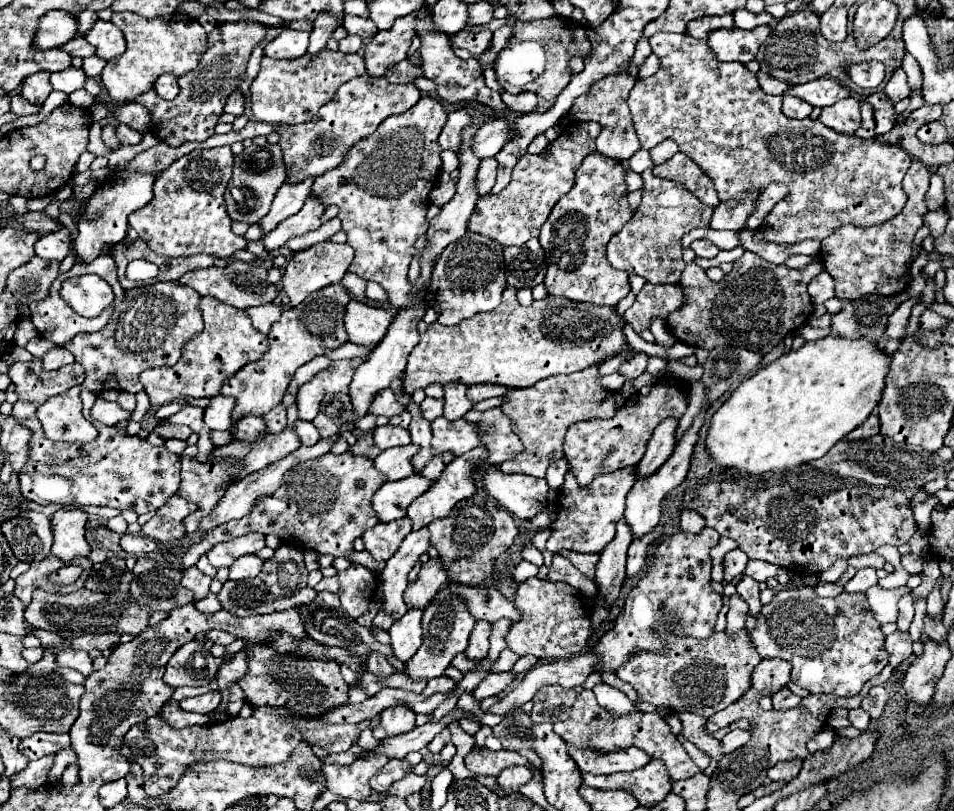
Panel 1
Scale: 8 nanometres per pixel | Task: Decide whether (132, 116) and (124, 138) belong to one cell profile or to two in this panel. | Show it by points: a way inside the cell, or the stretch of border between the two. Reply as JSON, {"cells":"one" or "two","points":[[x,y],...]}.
{"cells":"two","points":[[116,124],[126,124],[127,126],[129,126],[129,128],[133,128],[133,130],[140,132],[142,135]]}

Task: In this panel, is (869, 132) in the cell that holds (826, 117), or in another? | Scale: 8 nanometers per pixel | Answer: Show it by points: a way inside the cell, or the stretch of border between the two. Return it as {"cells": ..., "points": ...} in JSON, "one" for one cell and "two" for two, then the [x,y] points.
{"cells":"two","points":[[855,135],[855,132],[859,129],[861,121],[861,99]]}

